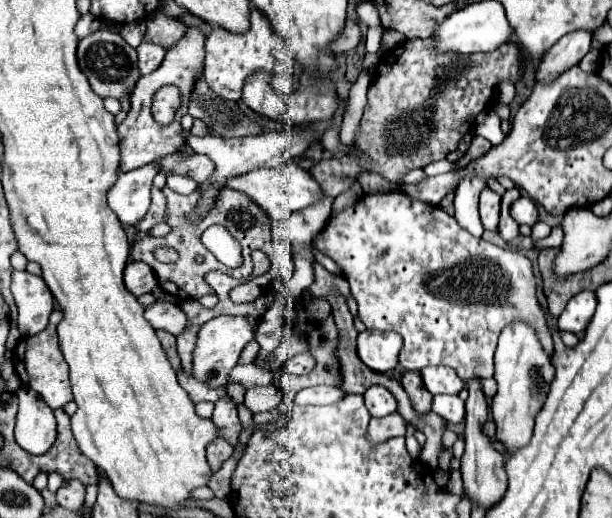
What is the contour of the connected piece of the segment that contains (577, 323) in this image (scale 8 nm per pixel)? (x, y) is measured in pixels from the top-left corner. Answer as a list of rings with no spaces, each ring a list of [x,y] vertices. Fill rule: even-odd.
[[[581,291],[567,303],[565,311],[559,317],[559,329],[571,331],[571,333],[583,333],[595,313],[595,293],[593,291]]]

